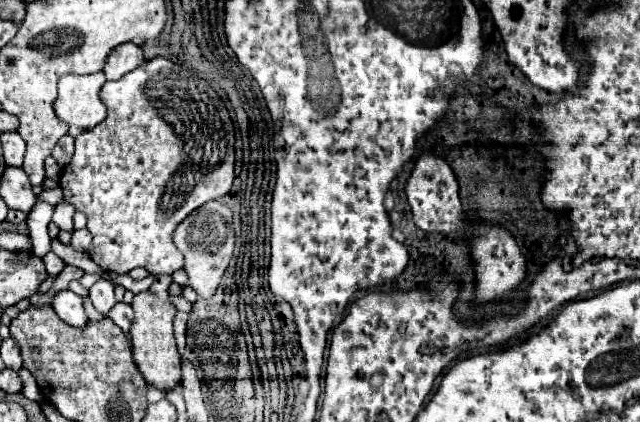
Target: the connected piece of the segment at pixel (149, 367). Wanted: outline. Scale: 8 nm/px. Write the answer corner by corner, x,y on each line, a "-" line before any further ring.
157,275
149,291
135,295
131,303
135,311
135,319
129,331
129,335
133,337
133,357
145,381
157,387
159,391
171,391
181,381
181,357
173,335
173,317
177,313
177,307
169,301
169,285
169,275

